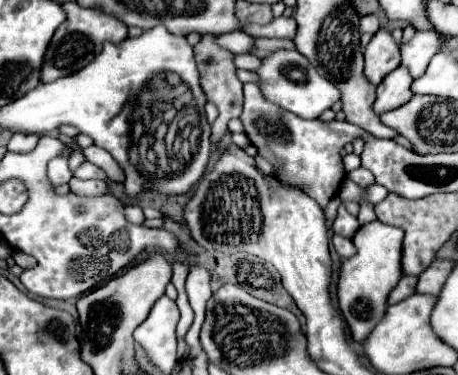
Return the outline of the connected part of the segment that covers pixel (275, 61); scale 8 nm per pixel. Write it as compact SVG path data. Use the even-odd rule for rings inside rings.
M295 49L275 51L273 55L261 59L261 65L255 73L259 77L257 85L261 87L261 93L265 95L265 99L269 99L277 107L291 111L303 119L317 119L319 113L329 109L341 97L339 89L333 87L333 83L329 79L321 77L315 71L315 67L311 67L311 63Z

